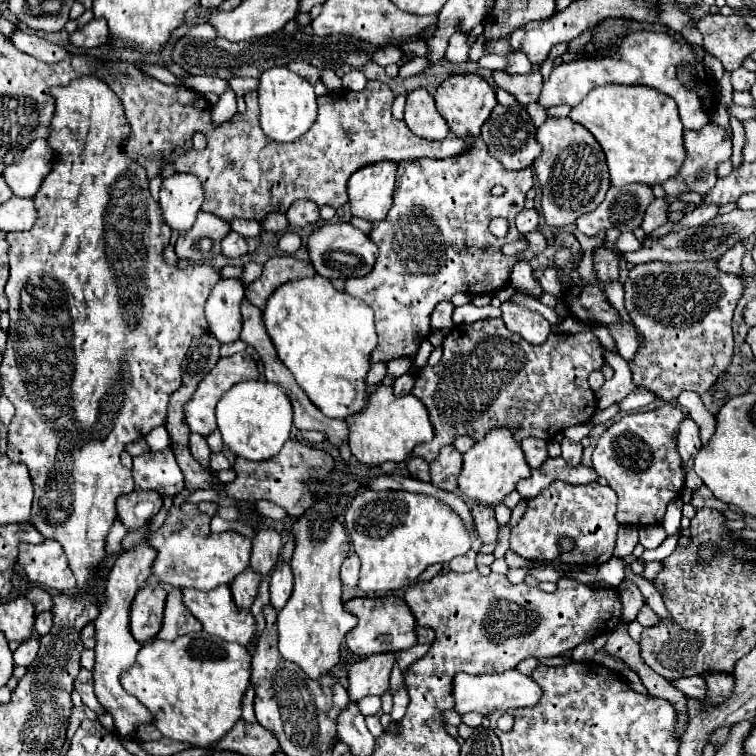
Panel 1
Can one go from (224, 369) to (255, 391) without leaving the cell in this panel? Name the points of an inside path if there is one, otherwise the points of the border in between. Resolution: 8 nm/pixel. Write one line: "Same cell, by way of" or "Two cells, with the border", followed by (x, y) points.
Two cells, with the border (218, 429), (215, 412), (219, 400), (235, 384), (249, 380), (258, 380)

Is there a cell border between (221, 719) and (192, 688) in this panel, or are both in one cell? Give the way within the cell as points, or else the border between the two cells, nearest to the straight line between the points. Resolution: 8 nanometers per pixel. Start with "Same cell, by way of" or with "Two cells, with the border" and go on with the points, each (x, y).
Same cell, by way of (207, 707)

